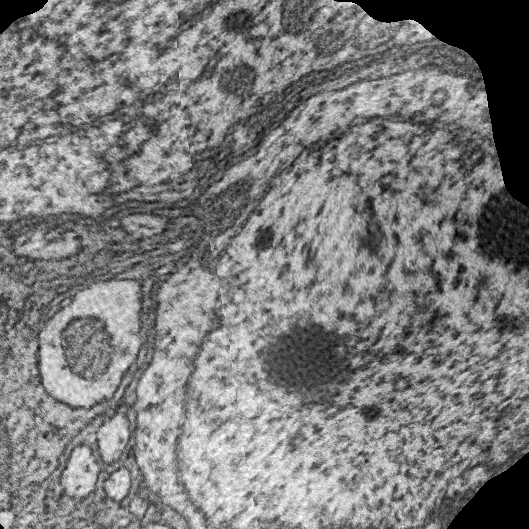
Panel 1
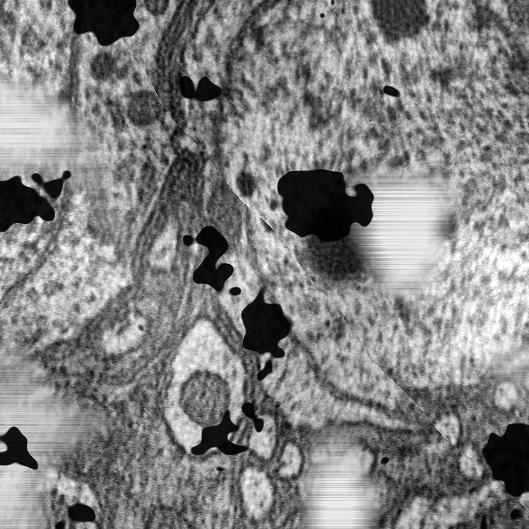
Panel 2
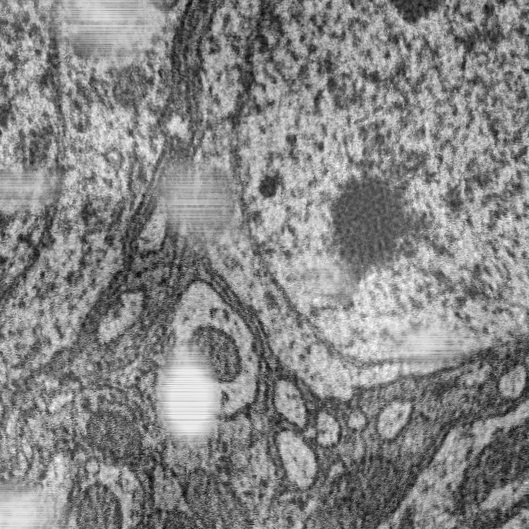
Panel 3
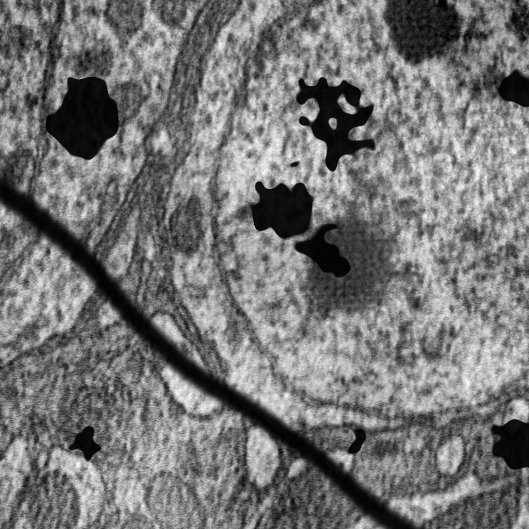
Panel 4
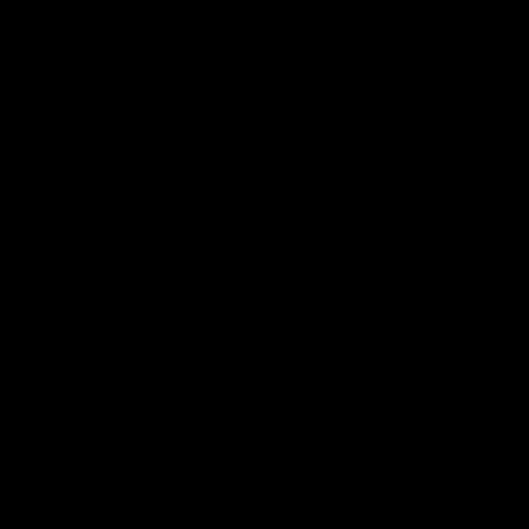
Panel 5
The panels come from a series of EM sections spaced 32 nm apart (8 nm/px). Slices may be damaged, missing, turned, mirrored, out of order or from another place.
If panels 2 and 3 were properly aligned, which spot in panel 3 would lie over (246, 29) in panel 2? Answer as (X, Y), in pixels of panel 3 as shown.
(264, 21)

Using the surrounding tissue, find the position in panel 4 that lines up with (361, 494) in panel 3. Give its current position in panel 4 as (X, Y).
(321, 495)

